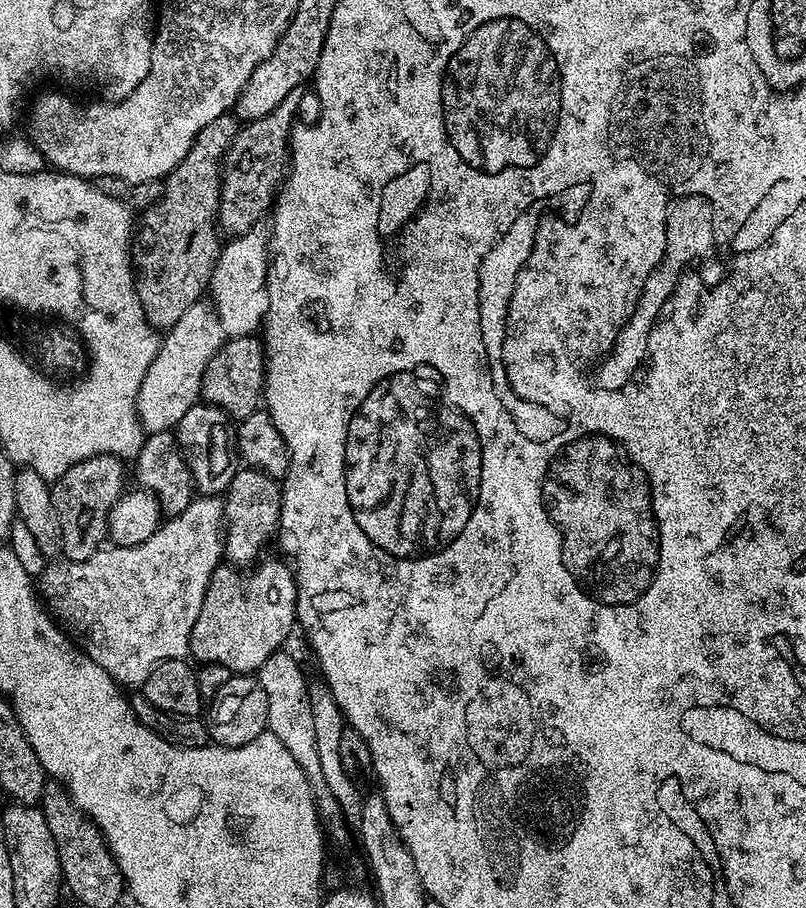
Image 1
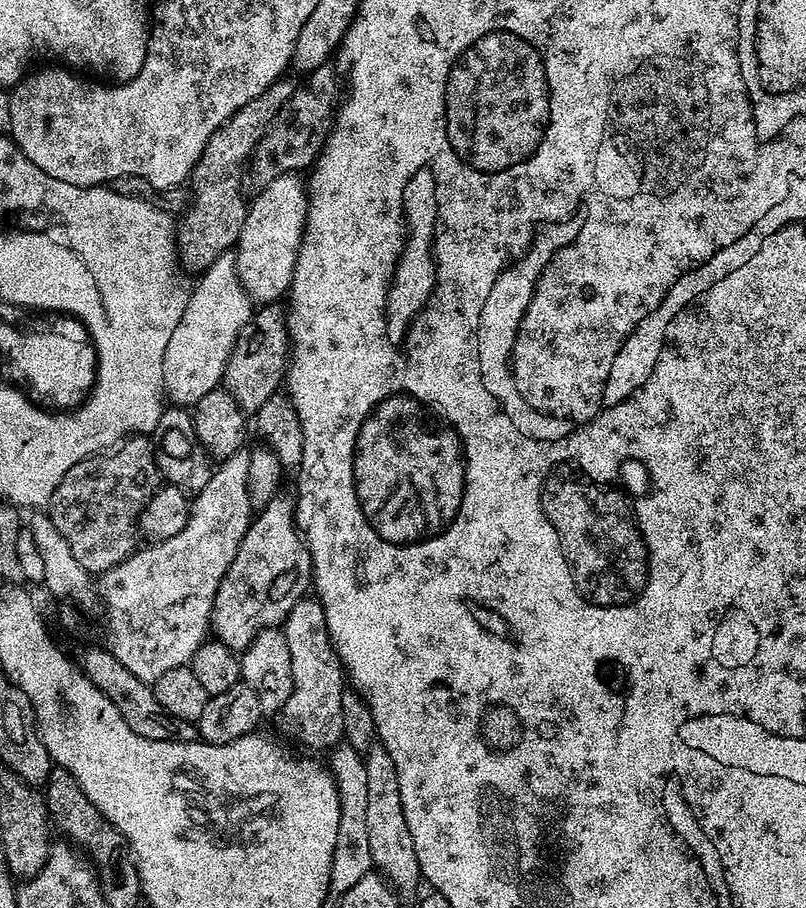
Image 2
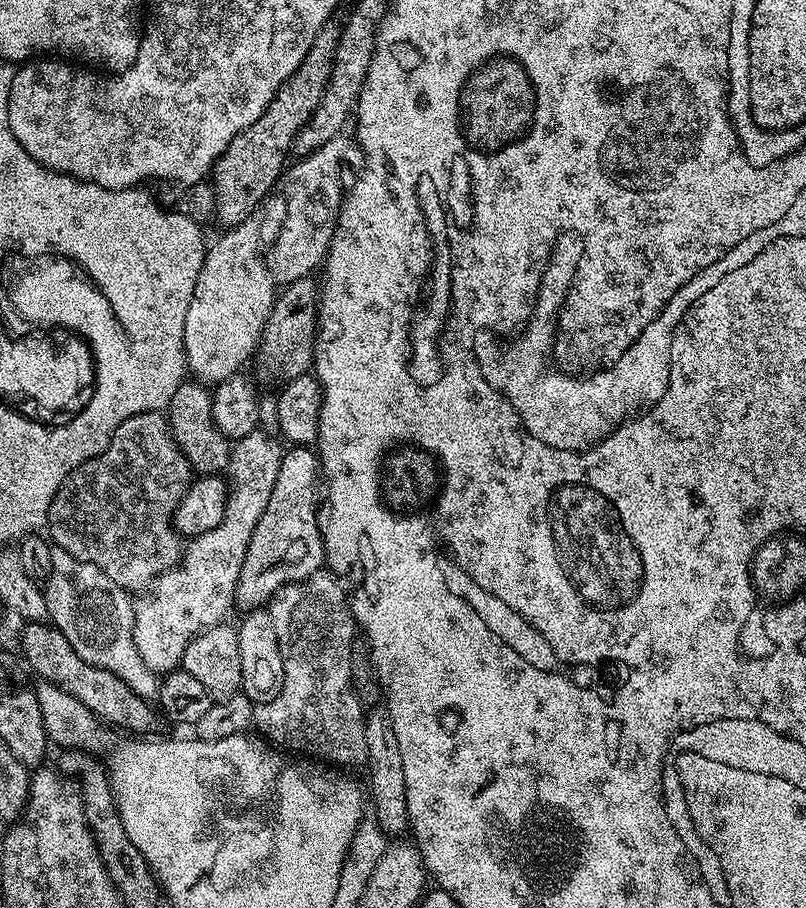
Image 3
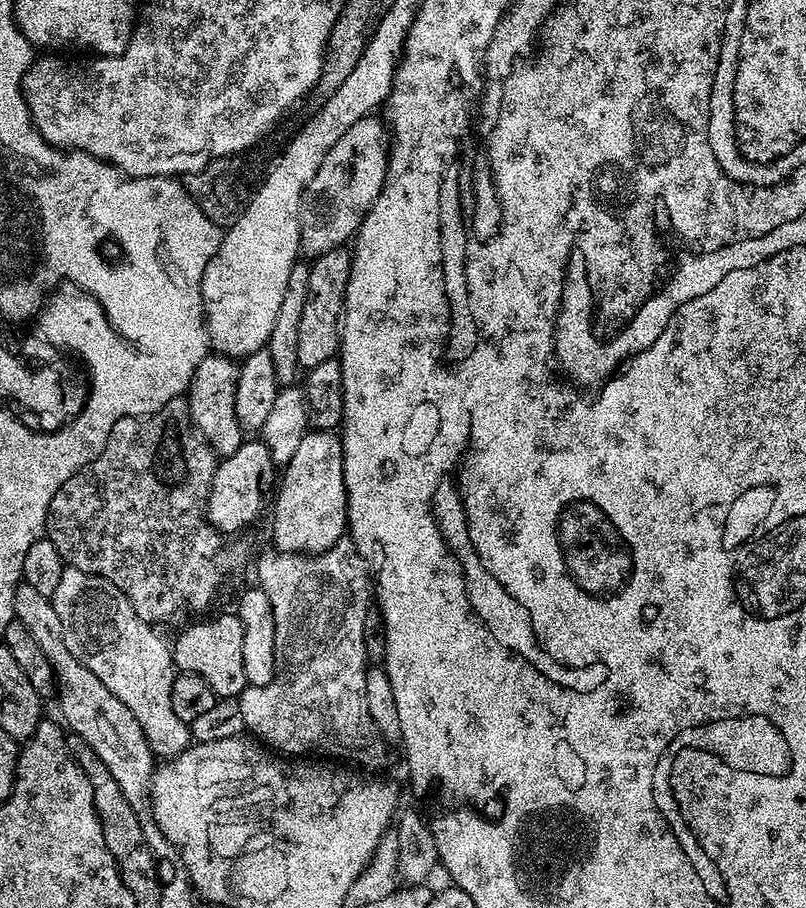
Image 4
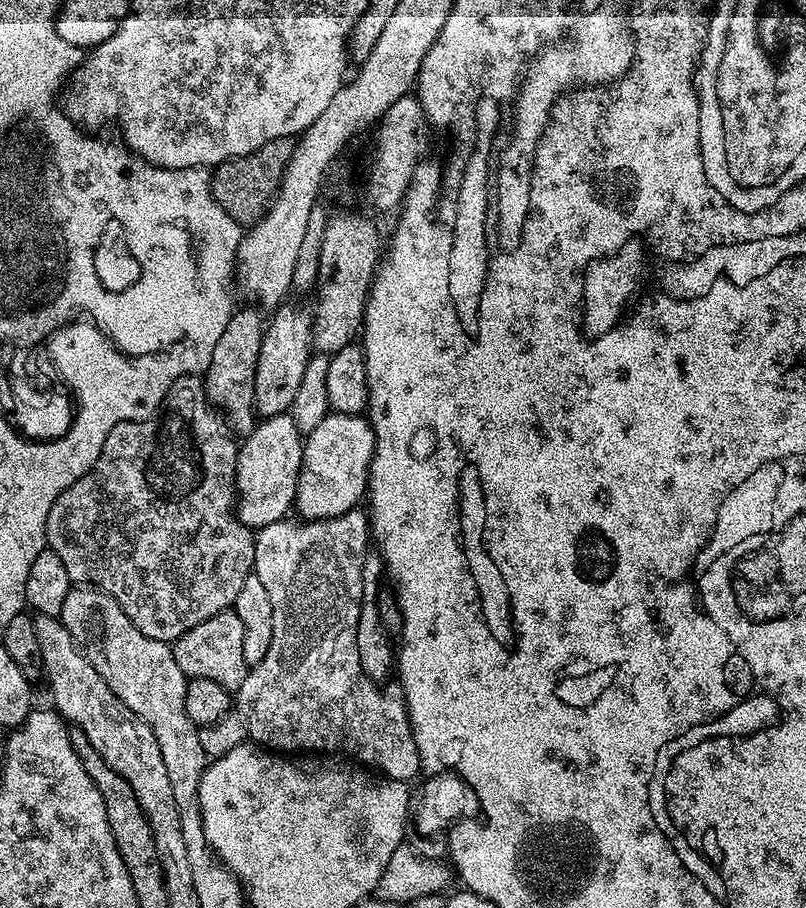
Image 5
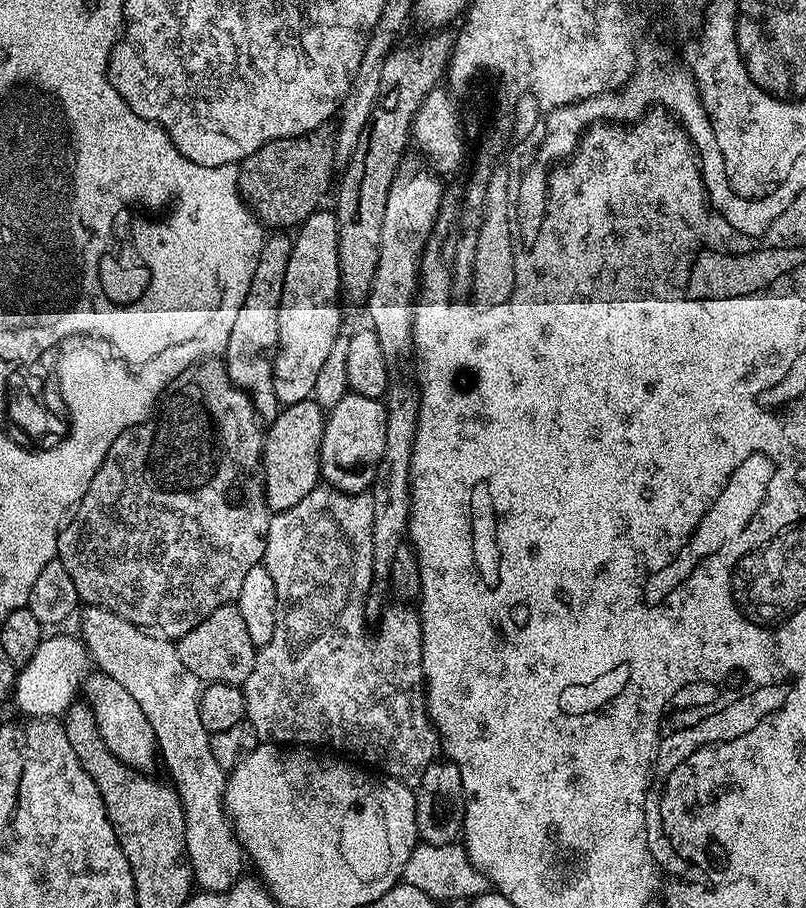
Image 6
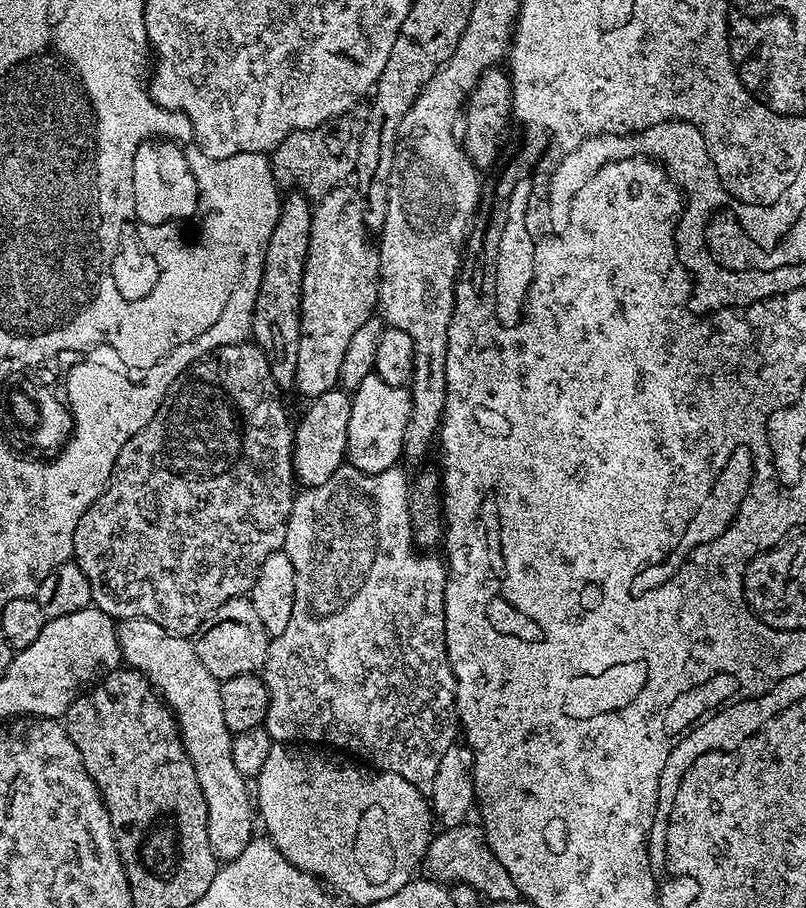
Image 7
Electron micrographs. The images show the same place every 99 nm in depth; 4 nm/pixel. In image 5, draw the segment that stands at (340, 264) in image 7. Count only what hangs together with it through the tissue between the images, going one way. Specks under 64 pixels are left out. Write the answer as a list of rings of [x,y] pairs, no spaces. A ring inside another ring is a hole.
[[[285,302],[271,316],[264,330],[254,374],[254,402],[257,413],[264,418],[285,415],[288,407],[299,398],[304,375],[308,372],[308,355],[314,352],[312,312],[309,309],[295,308],[292,302]]]

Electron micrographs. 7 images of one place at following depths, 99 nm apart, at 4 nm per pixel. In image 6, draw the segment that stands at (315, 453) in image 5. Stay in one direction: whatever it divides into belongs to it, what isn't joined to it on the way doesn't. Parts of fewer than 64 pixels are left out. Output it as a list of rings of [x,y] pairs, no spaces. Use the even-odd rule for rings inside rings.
[[[348,390],[345,396],[326,412],[324,434],[320,443],[320,474],[323,483],[340,492],[364,494],[376,482],[383,452],[386,450],[388,409],[380,400],[366,398]]]

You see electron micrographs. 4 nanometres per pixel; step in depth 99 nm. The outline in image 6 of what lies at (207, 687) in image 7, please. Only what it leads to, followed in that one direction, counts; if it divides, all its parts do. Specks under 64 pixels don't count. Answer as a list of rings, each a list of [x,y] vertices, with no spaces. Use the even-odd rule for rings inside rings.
[[[88,606],[79,613],[79,618],[78,636],[83,640],[95,667],[105,672],[110,678],[114,678],[114,682],[120,683],[128,691],[130,698],[134,698],[134,702],[142,706],[142,714],[146,714],[154,730],[159,759],[168,767],[168,772],[172,775],[170,783],[180,795],[180,801],[184,807],[186,850],[192,867],[193,881],[206,892],[230,890],[230,886],[237,884],[245,875],[246,853],[240,844],[240,839],[232,831],[232,822],[224,810],[226,771],[222,766],[218,766],[218,761],[214,758],[213,751],[208,745],[210,733],[206,730],[206,726],[202,726],[202,718],[198,715],[202,681],[182,664],[182,659],[177,654],[176,644],[173,641],[142,629],[137,624],[132,624],[126,618],[119,616],[117,612]]]

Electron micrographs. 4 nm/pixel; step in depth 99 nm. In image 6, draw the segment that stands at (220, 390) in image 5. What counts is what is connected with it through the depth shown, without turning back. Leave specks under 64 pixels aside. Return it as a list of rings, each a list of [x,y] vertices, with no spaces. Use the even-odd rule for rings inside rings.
[[[284,230],[273,231],[265,239],[258,258],[258,266],[254,266],[254,278],[250,282],[250,290],[246,290],[242,310],[238,310],[238,318],[230,330],[230,342],[226,342],[222,353],[225,370],[233,382],[249,396],[253,406],[256,407],[256,415],[264,422],[275,420],[282,407],[278,402],[278,394],[274,394],[272,360],[276,356],[276,347],[280,341],[278,312],[286,262],[290,262],[292,241],[293,237]]]

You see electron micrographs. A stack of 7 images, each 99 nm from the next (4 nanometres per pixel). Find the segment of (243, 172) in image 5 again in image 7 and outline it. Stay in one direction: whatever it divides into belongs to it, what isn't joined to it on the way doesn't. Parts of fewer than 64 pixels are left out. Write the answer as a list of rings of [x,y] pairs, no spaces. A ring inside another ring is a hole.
[[[349,110],[314,126],[310,130],[298,130],[292,132],[270,153],[270,165],[272,167],[272,177],[277,185],[284,190],[295,190],[301,196],[307,197],[309,201],[319,202],[326,194],[330,194],[336,188],[345,183],[344,179],[351,177],[356,170],[358,162],[358,146],[360,136],[364,133],[365,117],[356,113],[356,110]]]

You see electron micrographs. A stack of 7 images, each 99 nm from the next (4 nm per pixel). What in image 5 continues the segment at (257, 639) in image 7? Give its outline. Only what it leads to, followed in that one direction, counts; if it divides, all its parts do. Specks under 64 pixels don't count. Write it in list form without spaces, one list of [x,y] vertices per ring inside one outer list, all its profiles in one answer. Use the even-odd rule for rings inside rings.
[[[233,609],[220,612],[214,618],[192,627],[172,644],[172,653],[184,676],[210,678],[224,689],[235,692],[247,676],[248,665],[244,660],[244,630],[240,616]]]

